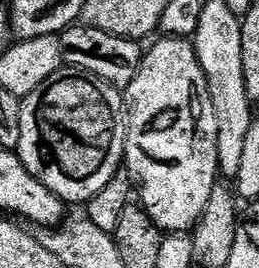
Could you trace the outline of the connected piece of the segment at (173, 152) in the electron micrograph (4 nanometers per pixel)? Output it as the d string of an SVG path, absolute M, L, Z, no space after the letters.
M165 37L161 41L154 40L153 46L148 46L147 52L143 57L143 68L139 71L139 75L124 90L123 96L125 104L130 112L129 115L129 134L125 140L125 159L124 168L130 177L133 178L133 184L136 192L141 193L139 204L142 209L147 211L150 219L156 223L166 234L174 233L188 234L190 230L196 226L199 218L203 215L203 211L207 207L207 199L211 199L211 191L219 183L219 170L217 167L217 144L219 143L219 119L215 119L215 103L211 103L211 91L207 83L207 75L203 75L203 67L197 58L197 52L193 46L192 40L183 37Z

